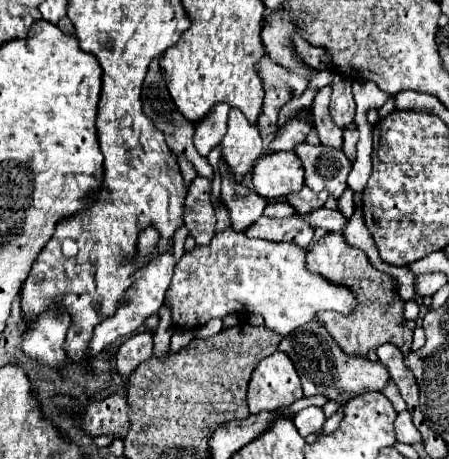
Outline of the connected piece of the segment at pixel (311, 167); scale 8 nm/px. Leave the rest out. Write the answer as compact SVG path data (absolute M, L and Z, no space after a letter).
M298 143L294 153L300 157L306 169L306 185L312 191L330 191L334 199L338 199L346 185L346 177L352 169L352 163L344 153L328 145L310 145Z

